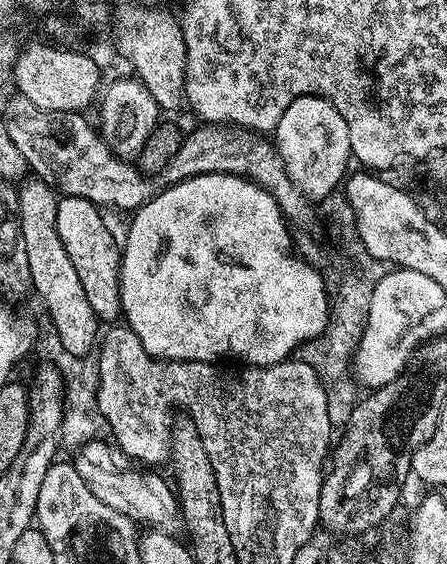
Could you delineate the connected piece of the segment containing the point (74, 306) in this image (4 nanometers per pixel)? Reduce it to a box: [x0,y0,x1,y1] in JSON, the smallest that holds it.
[18,175,101,359]

